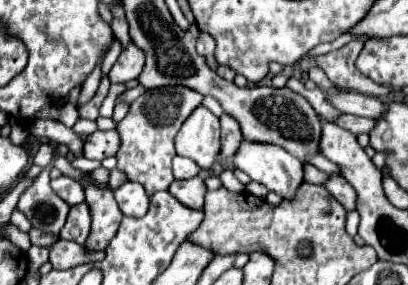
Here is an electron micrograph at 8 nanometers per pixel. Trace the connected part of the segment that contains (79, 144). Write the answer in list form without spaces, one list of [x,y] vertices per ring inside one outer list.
[[[39,119],[37,123],[31,125],[31,135],[37,137],[37,139],[39,139],[39,137],[51,137],[53,141],[67,145],[77,157],[81,155],[81,149],[83,149],[83,139],[81,139],[81,135],[77,135],[77,133],[75,133],[73,129],[69,129],[69,127],[63,127],[63,123]]]

